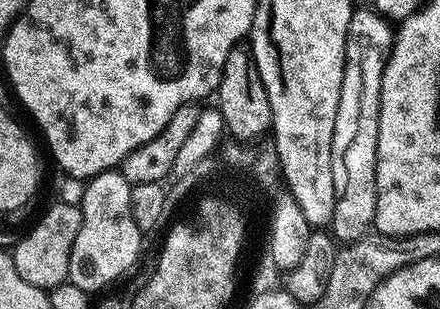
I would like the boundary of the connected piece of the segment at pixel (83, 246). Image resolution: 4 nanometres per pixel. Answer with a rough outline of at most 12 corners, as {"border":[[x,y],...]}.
{"border":[[84,183],[68,281],[94,292],[141,254],[131,186]]}

